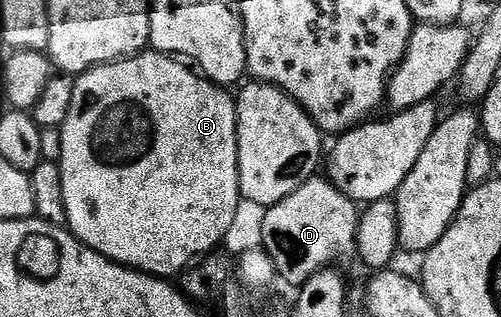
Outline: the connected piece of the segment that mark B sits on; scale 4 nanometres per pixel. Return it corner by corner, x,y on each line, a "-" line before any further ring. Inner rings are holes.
152,50
80,73
75,79
75,94
71,97
67,122
63,122
60,129
63,150
59,163
63,174
63,202
68,231
84,247
95,250
100,256
106,256
114,264
124,264
126,268
158,278
173,278
176,272
184,273
198,258
210,255
216,249
213,247
232,230
237,220
237,207
243,204
237,169
237,101
225,92
228,91
222,85
212,84
188,63

